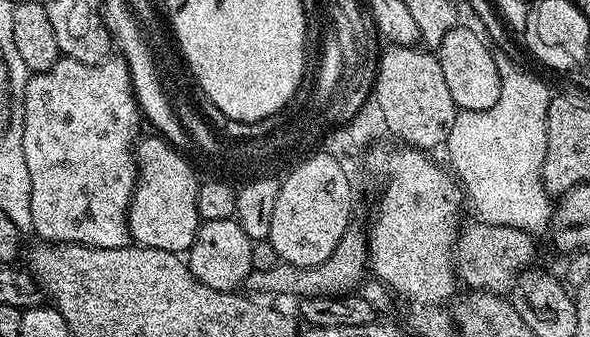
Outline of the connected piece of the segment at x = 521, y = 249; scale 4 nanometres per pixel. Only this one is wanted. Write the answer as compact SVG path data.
M482 222L474 223L466 223L457 238L455 271L458 281L469 290L512 293L518 276L532 265L529 263L537 256L535 242L537 240L522 229Z

